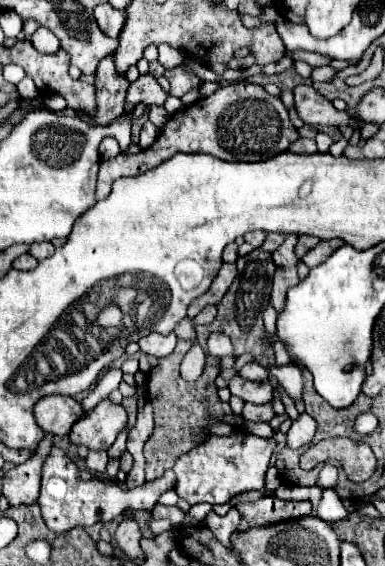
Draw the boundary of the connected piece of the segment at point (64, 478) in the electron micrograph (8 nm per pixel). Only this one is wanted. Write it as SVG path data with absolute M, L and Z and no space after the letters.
M52 448L50 456L46 458L42 466L42 488L38 504L42 508L42 516L46 526L52 532L66 532L76 526L92 526L96 522L108 522L116 516L120 516L126 508L132 510L152 510L158 502L158 498L176 486L176 474L174 470L166 470L160 478L152 482L144 482L142 486L136 486L132 490L120 490L120 486L112 480L100 480L94 478L88 470L80 470L60 448Z

